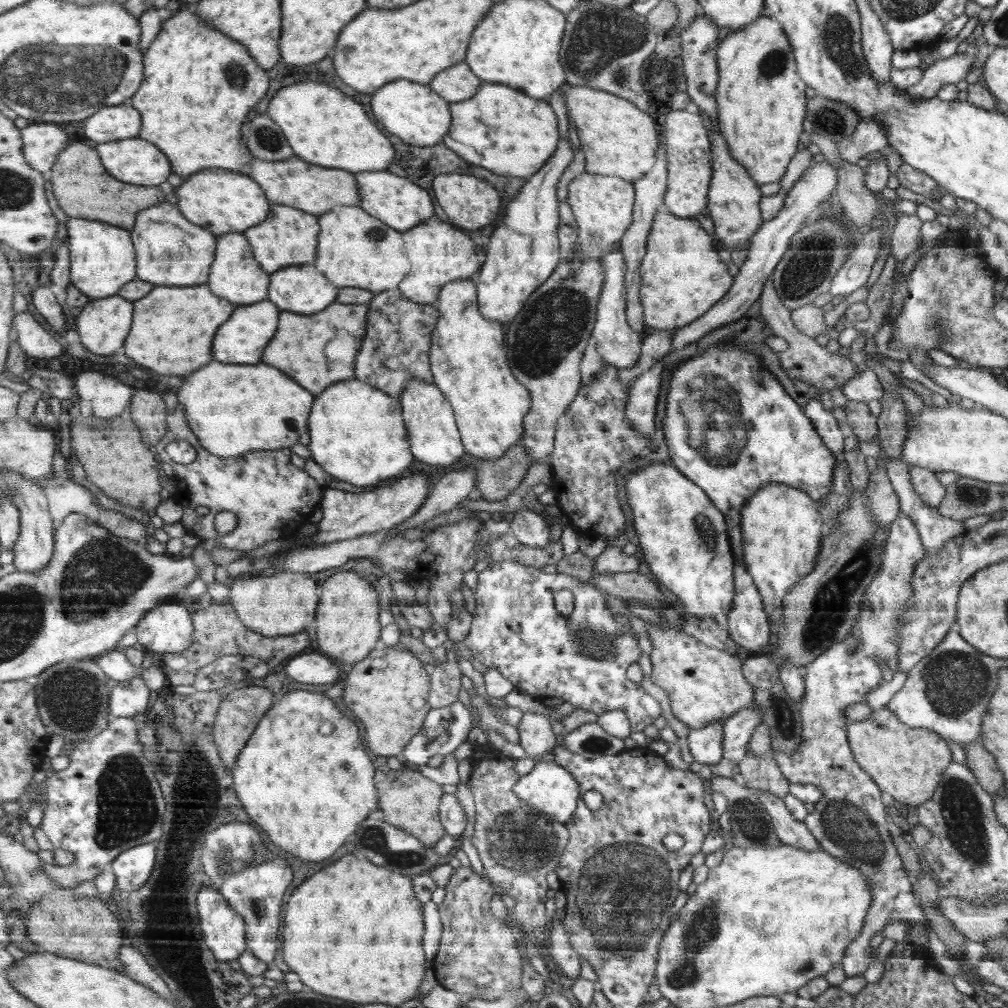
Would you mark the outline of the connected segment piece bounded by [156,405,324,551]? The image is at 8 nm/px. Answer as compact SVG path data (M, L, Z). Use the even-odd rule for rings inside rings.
M178 405L169 413L168 417L169 431L156 446L156 452L162 460L171 463L175 469L175 478L177 484L177 492L181 495L176 500L185 508L183 523L189 528L191 535L197 535L204 539L212 539L217 542L220 547L230 548L232 550L252 550L266 544L266 542L278 539L291 538L295 534L300 534L306 523L309 521L314 508L322 503L324 490L316 484L314 478L310 478L305 470L292 470L290 466L290 447L271 450L271 451L248 451L236 458L224 458L216 456L210 452L201 443L200 437L196 436L194 428L191 427L190 419L187 416L187 409ZM177 440L187 440L198 450L198 460L192 464L176 463L170 458L167 448L172 442ZM198 506L207 506L210 512L207 515L198 515L196 508ZM231 511L238 518L238 526L226 536L220 536L220 532L216 530L216 516L218 512Z

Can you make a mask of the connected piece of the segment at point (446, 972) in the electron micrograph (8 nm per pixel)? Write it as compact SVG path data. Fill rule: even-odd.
M471 868L454 869L445 887L444 900L438 904L443 931L439 949L432 959L438 985L488 1002L519 988L523 967L512 930L490 912L490 900L495 895L490 883Z

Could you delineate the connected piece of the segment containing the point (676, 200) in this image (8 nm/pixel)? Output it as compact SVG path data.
M671 109L664 116L664 133L667 144L667 183L663 198L666 212L680 218L695 218L706 206L710 178L713 178L710 166L710 140L706 136L706 125L697 111L692 109Z

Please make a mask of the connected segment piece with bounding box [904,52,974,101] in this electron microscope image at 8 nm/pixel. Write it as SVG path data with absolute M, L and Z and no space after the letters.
M958 52L950 58L938 57L924 72L919 83L904 92L913 100L921 101L937 96L938 90L947 84L965 80L966 74L974 66L974 55Z

